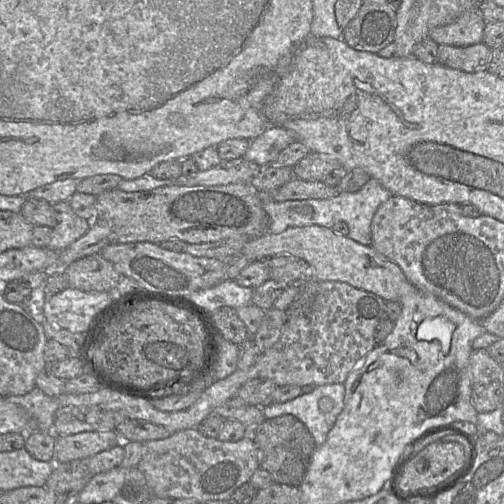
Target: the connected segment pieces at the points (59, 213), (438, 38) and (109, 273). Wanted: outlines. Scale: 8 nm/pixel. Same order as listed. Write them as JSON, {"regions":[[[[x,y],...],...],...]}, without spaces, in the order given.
{"regions":[[[[68,201],[55,203],[52,207],[57,223],[51,229],[51,237],[46,249],[62,252],[88,232],[92,221],[77,216]]],[[[478,10],[468,11],[454,22],[434,28],[430,38],[438,45],[471,46],[483,41],[485,25],[486,21]]],[[[99,253],[83,257],[66,268],[70,288],[83,292],[114,293],[122,277],[113,264]]]]}

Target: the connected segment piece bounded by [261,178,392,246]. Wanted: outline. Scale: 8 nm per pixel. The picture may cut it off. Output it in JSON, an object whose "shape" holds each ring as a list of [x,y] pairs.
{"shape":[[[374,179],[370,180],[357,192],[339,193],[336,197],[327,199],[288,200],[277,202],[271,195],[261,196],[263,208],[267,215],[267,229],[265,233],[279,234],[288,228],[317,225],[332,228],[337,222],[345,222],[349,227],[348,238],[362,245],[371,246],[371,224],[378,208],[384,204],[392,194]]]}

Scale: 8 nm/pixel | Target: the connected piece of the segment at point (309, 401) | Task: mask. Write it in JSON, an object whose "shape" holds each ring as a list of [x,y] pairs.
{"shape":[[[343,383],[317,386],[310,393],[301,394],[283,403],[271,403],[263,408],[265,419],[293,415],[301,420],[315,439],[316,449],[326,440],[338,415],[344,408]]]}

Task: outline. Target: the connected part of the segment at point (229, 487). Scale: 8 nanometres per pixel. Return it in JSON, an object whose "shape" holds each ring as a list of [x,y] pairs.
{"shape":[[[197,428],[172,433],[169,437],[143,442],[138,468],[152,496],[166,499],[191,498],[198,503],[227,500],[260,468],[260,452],[249,433],[236,442],[224,442],[201,434]]]}

